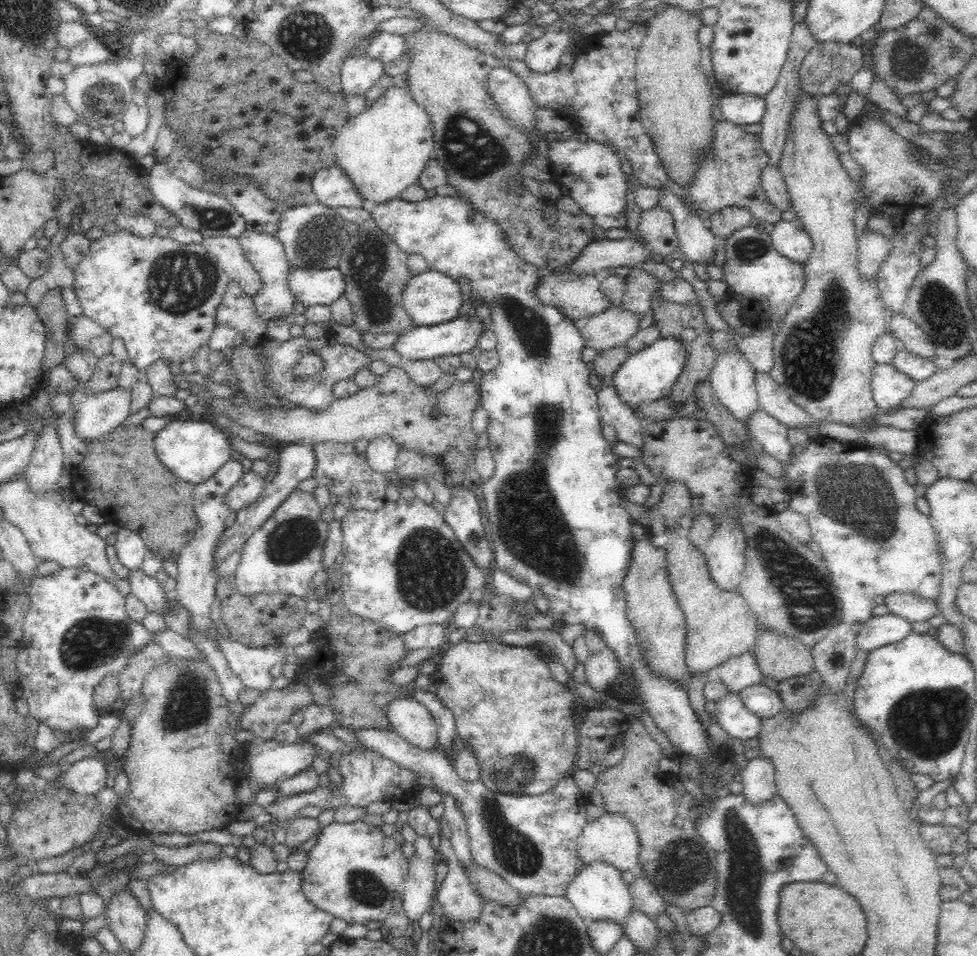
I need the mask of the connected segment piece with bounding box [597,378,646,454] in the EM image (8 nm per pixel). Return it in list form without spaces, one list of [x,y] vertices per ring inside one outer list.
[[[602,378],[608,383],[597,393],[600,420],[603,425],[611,426],[615,431],[616,442],[623,442],[636,449],[642,454],[646,452],[643,439],[643,424],[635,411],[630,409],[626,403],[620,401],[616,387],[612,385],[609,378]]]

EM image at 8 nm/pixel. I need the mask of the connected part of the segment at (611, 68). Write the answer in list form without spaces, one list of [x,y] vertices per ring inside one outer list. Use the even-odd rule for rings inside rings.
[[[640,22],[632,24],[626,31],[615,29],[604,36],[592,35],[594,42],[591,36],[587,36],[577,45],[586,42],[586,48],[592,46],[592,50],[586,54],[578,52],[569,71],[561,68],[544,74],[533,73],[526,67],[525,60],[506,60],[504,66],[527,84],[537,108],[554,110],[560,118],[572,124],[572,130],[588,134],[593,141],[612,145],[612,149],[628,158],[639,184],[661,188],[668,185],[667,172],[640,121],[635,86],[635,62],[646,36],[648,31]]]

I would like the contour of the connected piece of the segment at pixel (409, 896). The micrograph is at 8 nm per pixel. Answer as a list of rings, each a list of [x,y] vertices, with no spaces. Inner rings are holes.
[[[417,835],[413,845],[416,854],[411,858],[409,875],[400,891],[404,913],[410,922],[416,923],[424,916],[435,893],[434,862],[439,859],[439,855],[429,837]]]

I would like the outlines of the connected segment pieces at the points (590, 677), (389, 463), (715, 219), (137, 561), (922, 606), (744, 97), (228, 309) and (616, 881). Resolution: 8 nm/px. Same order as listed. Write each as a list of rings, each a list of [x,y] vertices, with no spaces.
[[[605,647],[600,653],[590,654],[584,666],[585,682],[592,689],[600,692],[608,690],[620,673],[616,655],[608,647]]]
[[[378,437],[367,446],[367,464],[373,472],[393,478],[396,470],[399,448],[392,437]]]
[[[726,206],[710,213],[709,228],[716,237],[728,235],[754,222],[753,214],[743,206]]]
[[[122,527],[118,530],[115,552],[119,562],[128,570],[140,569],[144,556],[146,556],[147,546],[140,538],[138,532],[127,530]]]
[[[890,594],[885,598],[887,613],[898,615],[914,624],[938,615],[940,610],[935,602],[927,602],[912,594]]]
[[[723,93],[717,107],[724,121],[739,127],[756,124],[765,114],[764,99],[753,94]]]
[[[230,280],[222,302],[216,306],[214,319],[214,326],[230,325],[250,345],[265,338],[266,323],[259,317],[253,298],[235,280]]]
[[[602,861],[583,866],[567,888],[565,897],[572,903],[587,925],[598,921],[612,921],[625,931],[625,920],[632,912],[633,898],[629,886],[622,880],[622,873]]]

